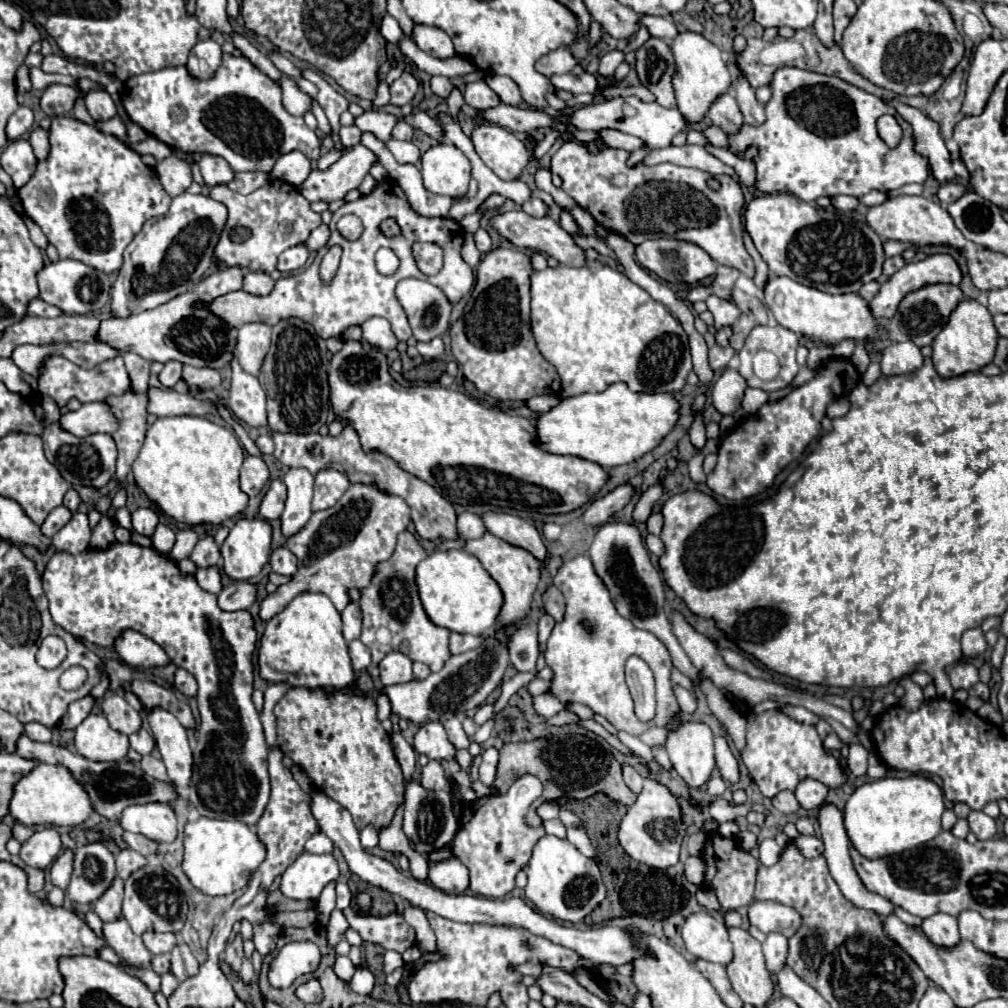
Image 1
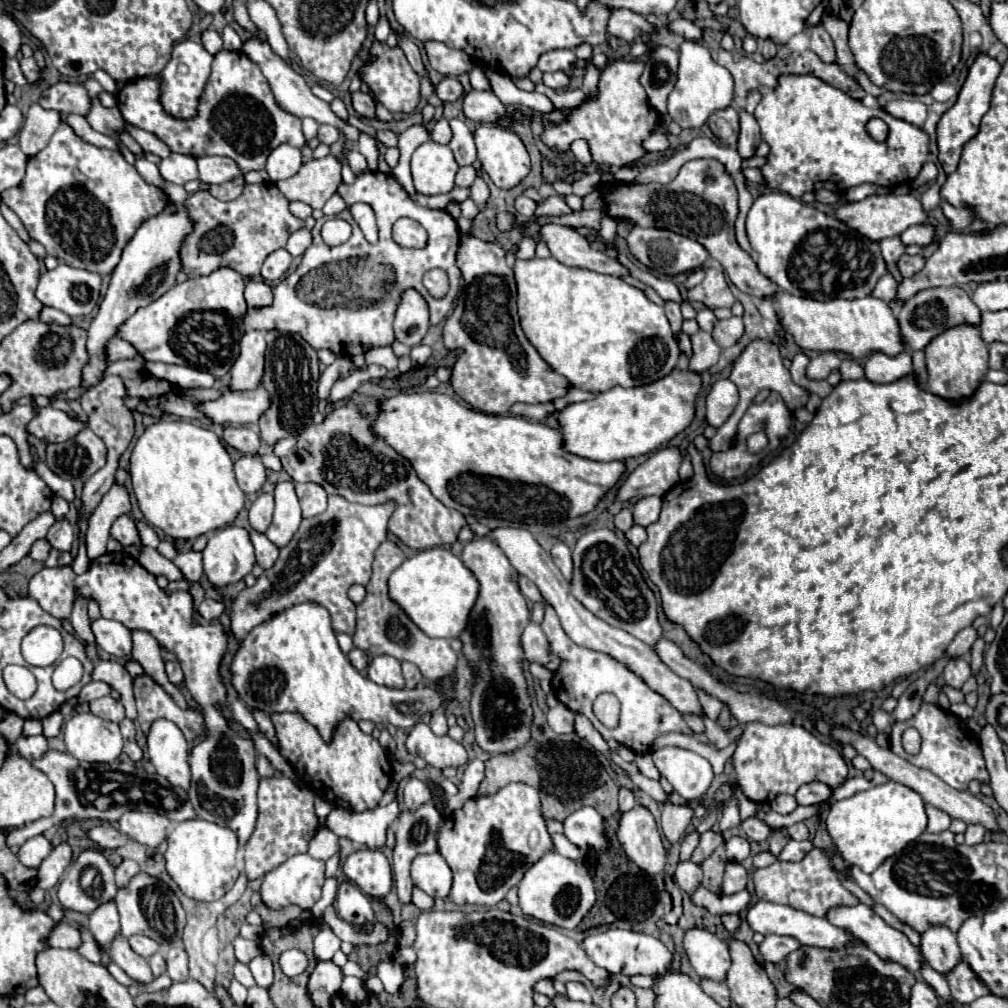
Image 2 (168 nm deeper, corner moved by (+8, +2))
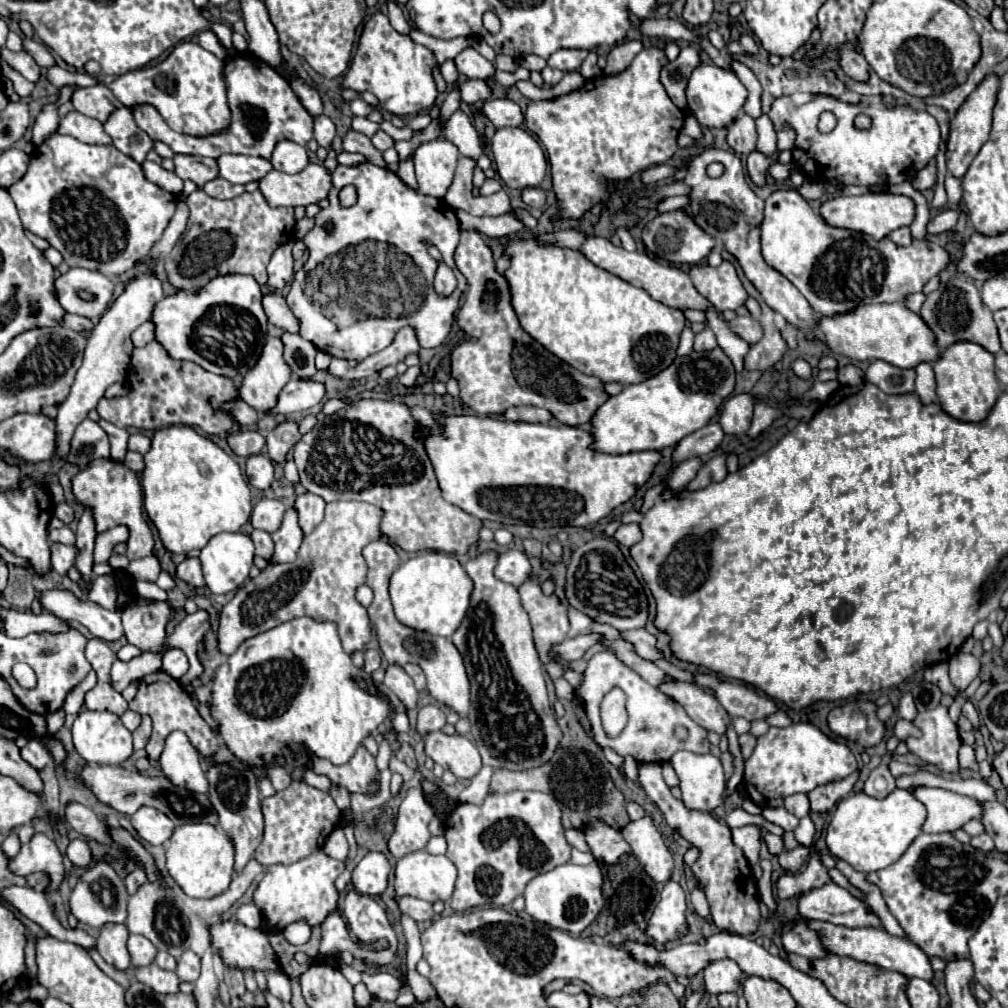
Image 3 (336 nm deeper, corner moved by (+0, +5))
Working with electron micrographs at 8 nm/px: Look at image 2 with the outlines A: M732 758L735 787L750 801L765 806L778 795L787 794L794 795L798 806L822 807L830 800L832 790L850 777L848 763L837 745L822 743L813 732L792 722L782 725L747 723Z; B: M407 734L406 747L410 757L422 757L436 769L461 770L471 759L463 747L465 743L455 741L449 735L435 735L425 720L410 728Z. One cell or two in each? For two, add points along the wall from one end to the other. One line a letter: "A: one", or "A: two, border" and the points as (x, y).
A: two, border (832, 789), (824, 782), (812, 780), (803, 784), (794, 793), (794, 796)
B: one

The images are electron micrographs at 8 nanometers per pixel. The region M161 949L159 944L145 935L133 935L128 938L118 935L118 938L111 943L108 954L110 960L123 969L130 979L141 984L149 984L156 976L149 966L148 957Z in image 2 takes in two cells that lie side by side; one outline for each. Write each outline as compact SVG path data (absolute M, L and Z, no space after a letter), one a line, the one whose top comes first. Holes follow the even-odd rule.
M118 935L118 938L111 943L108 954L110 954L110 960L123 969L130 979L141 984L149 984L155 980L156 976L153 975L148 960L135 954L129 946L128 938L123 935Z
M133 935L132 937L128 937L128 942L131 950L146 960L162 949L153 939L147 938L145 935Z

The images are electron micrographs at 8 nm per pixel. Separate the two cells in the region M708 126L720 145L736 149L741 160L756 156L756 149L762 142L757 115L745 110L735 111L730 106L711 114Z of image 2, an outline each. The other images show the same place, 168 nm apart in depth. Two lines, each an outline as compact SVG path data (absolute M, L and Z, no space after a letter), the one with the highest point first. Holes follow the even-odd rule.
M727 107L714 114L708 119L708 126L713 135L718 139L720 145L738 147L738 138L740 133L740 117L739 112L733 107Z
M739 110L740 133L738 138L738 147L741 160L751 159L756 156L756 149L762 142L760 134L759 117L755 114L749 114L745 110Z

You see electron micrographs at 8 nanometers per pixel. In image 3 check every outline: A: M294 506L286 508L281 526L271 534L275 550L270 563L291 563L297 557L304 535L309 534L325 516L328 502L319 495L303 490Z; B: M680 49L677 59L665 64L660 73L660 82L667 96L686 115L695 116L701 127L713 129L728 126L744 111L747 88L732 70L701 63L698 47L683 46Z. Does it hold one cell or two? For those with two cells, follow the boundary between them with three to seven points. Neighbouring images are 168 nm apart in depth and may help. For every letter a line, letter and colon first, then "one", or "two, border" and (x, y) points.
A: two, border (294, 506), (298, 521), (303, 535)
B: two, border (700, 62), (692, 70), (687, 80), (684, 90), (684, 109)

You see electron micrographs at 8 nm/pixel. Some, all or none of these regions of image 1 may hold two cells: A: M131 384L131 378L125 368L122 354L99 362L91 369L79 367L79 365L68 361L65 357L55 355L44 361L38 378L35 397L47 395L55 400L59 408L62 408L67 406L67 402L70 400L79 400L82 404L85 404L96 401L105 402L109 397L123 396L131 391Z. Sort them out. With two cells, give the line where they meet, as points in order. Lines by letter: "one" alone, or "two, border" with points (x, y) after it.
A: one

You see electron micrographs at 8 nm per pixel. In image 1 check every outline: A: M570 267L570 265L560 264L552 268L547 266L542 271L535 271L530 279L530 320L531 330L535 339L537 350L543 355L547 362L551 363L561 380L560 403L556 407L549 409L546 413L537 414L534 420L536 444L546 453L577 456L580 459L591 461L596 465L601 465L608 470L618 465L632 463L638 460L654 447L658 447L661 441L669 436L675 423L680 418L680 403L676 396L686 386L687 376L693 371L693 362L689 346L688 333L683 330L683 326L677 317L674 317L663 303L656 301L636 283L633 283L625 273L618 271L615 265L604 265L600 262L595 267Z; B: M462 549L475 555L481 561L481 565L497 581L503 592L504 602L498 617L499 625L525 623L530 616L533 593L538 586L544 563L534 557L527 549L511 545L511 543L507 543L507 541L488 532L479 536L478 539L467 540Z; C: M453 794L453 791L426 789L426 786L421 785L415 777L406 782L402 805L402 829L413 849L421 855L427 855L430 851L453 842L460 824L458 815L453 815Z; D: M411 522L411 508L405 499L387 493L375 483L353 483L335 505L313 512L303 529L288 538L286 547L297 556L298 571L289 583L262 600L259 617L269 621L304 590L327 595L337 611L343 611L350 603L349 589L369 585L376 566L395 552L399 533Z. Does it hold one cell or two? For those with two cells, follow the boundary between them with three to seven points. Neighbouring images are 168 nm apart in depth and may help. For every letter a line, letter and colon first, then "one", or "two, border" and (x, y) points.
A: two, border (676, 395), (637, 392), (617, 381), (599, 392), (580, 392), (560, 398)
B: one
C: one
D: one

